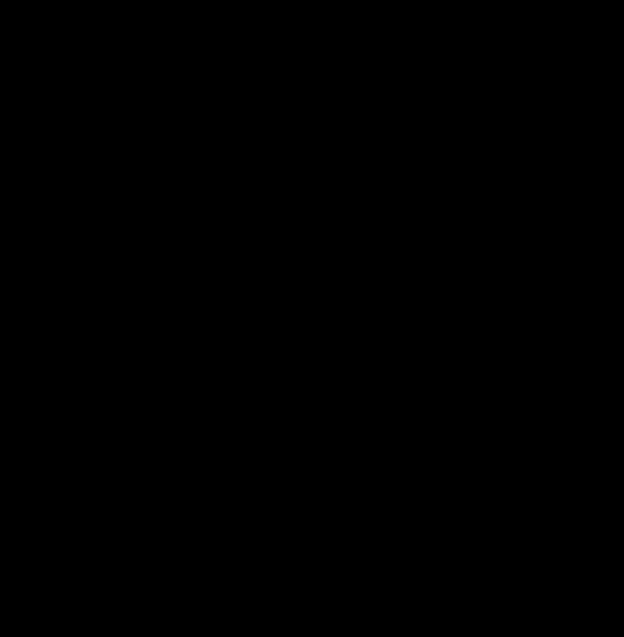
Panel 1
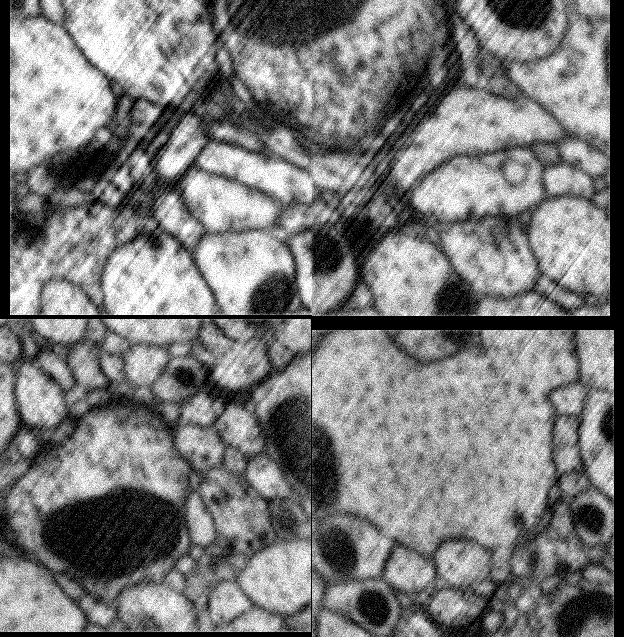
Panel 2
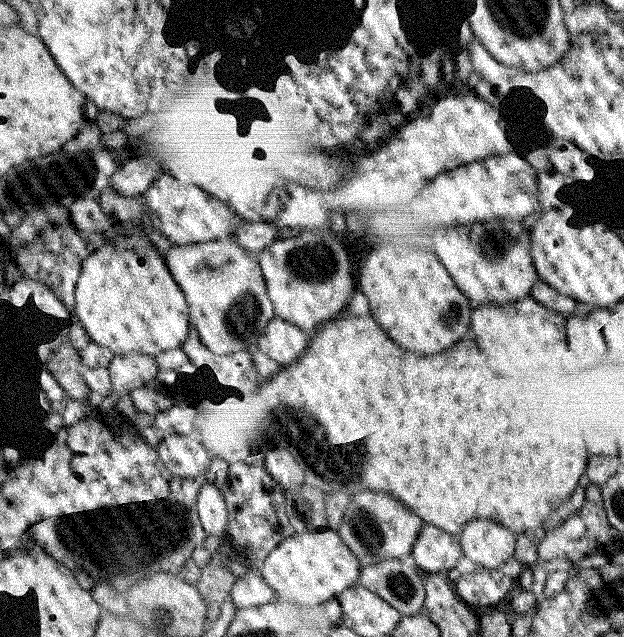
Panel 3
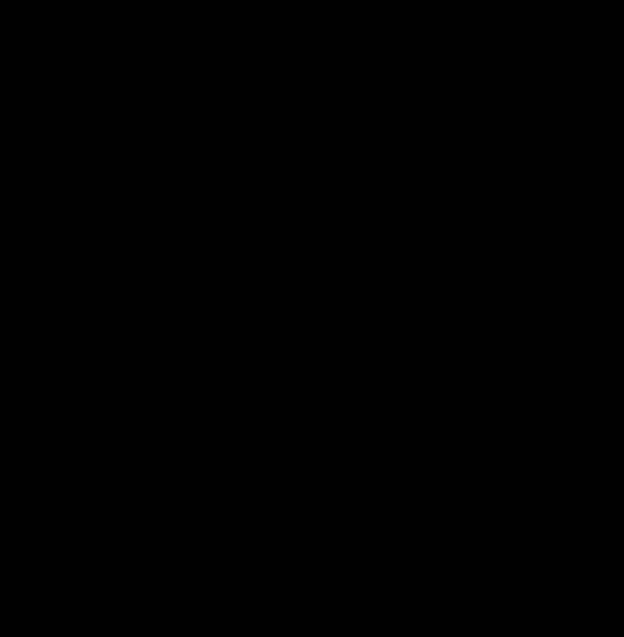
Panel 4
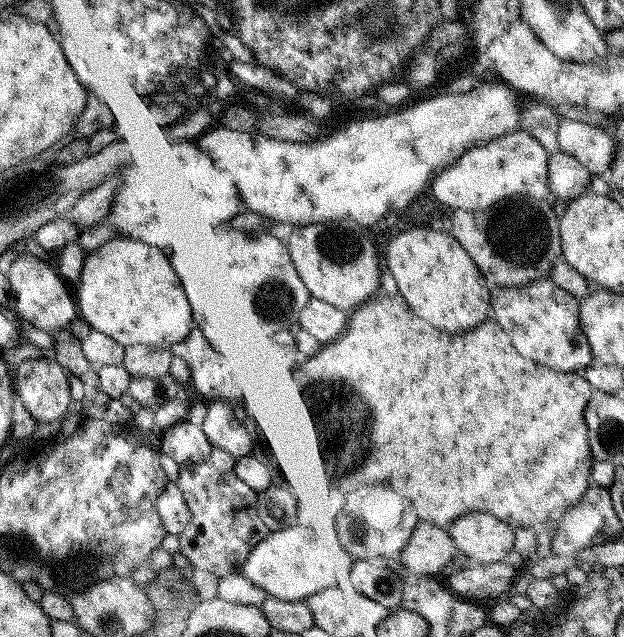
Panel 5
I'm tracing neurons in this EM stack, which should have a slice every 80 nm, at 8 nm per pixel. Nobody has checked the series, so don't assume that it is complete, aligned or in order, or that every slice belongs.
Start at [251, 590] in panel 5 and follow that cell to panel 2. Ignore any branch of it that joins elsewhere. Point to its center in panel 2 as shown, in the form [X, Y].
[228, 601]

